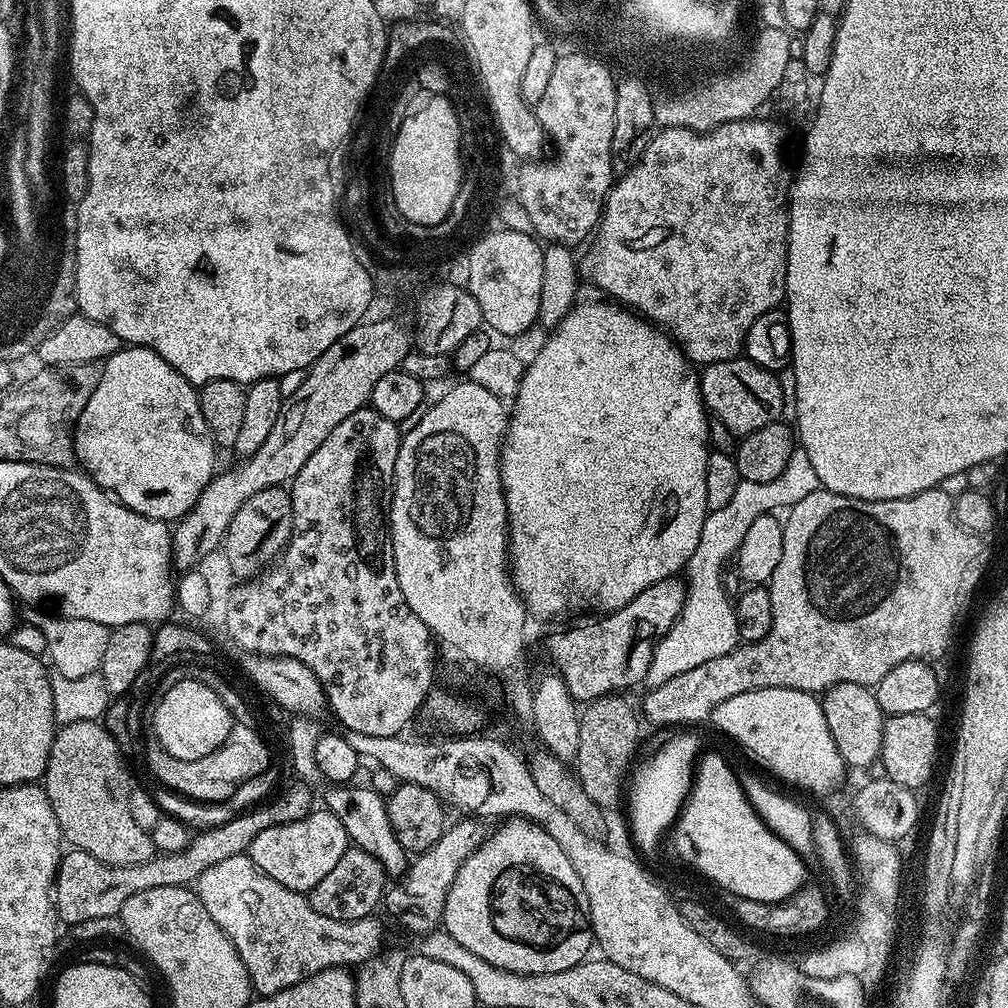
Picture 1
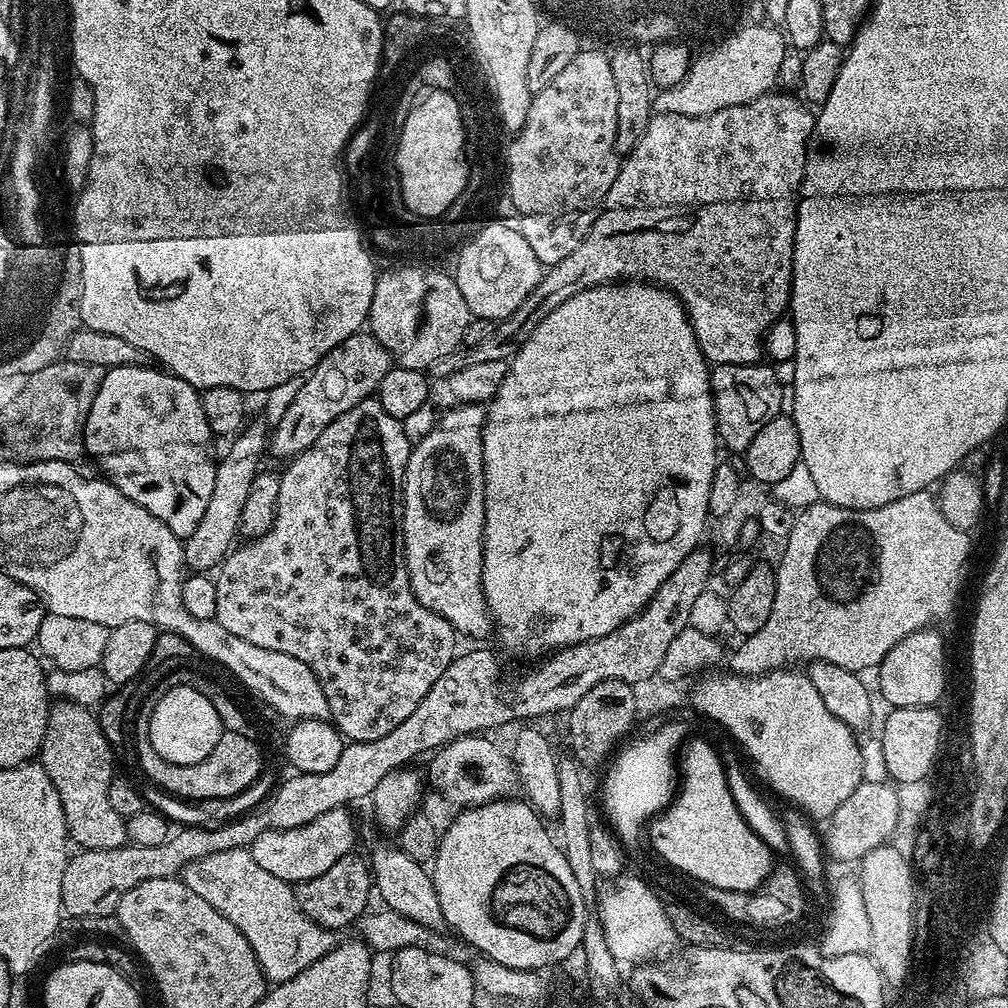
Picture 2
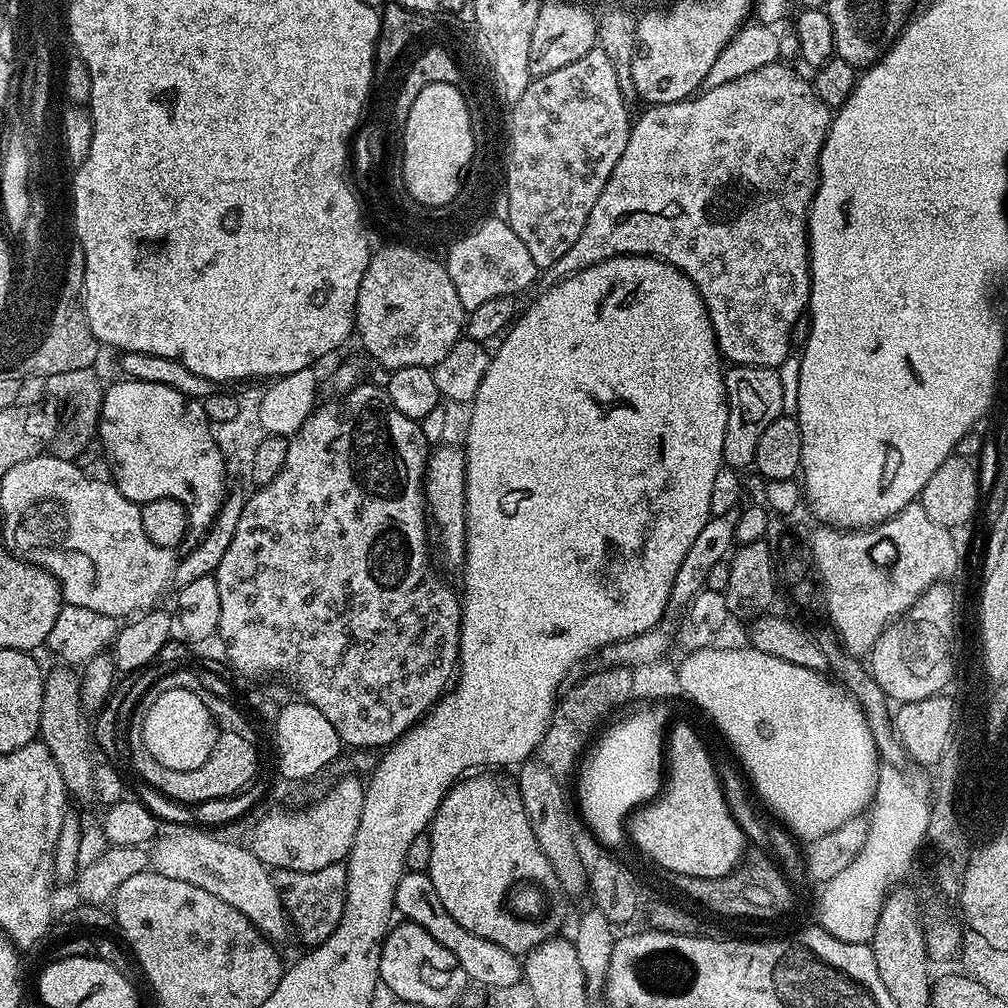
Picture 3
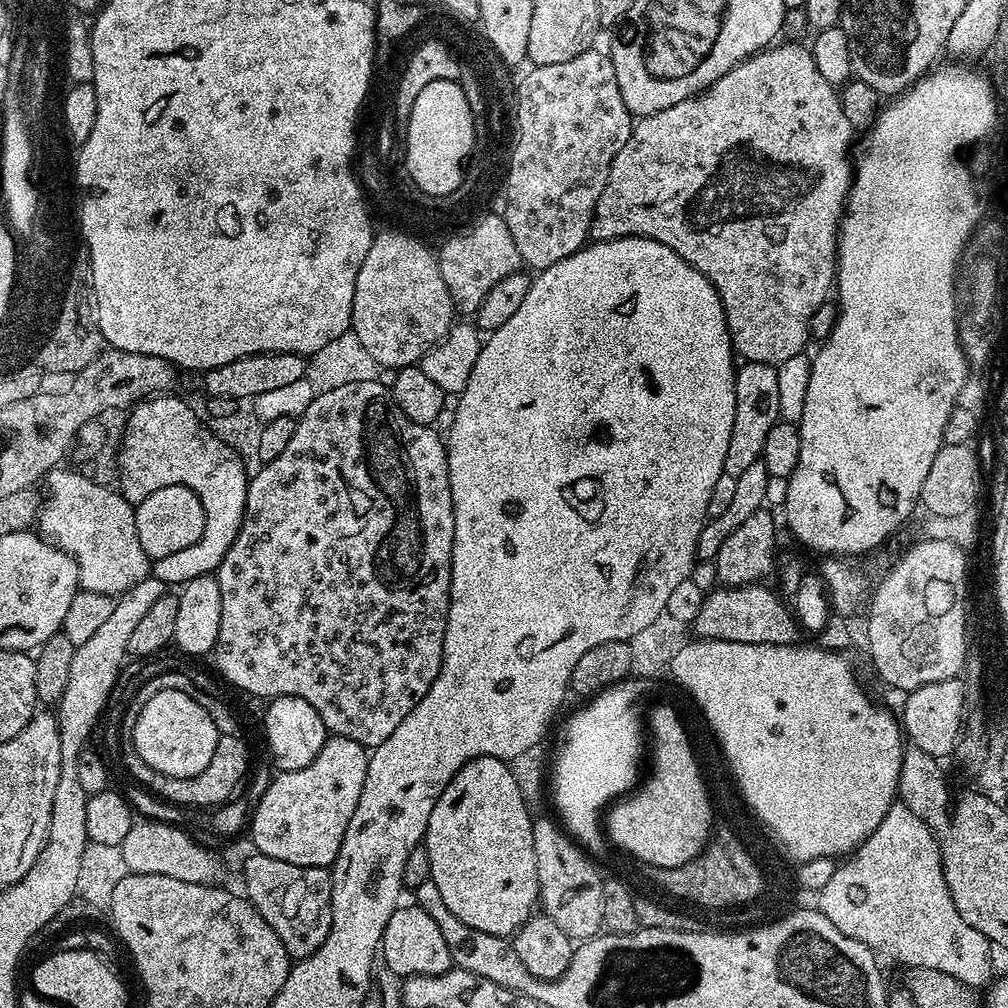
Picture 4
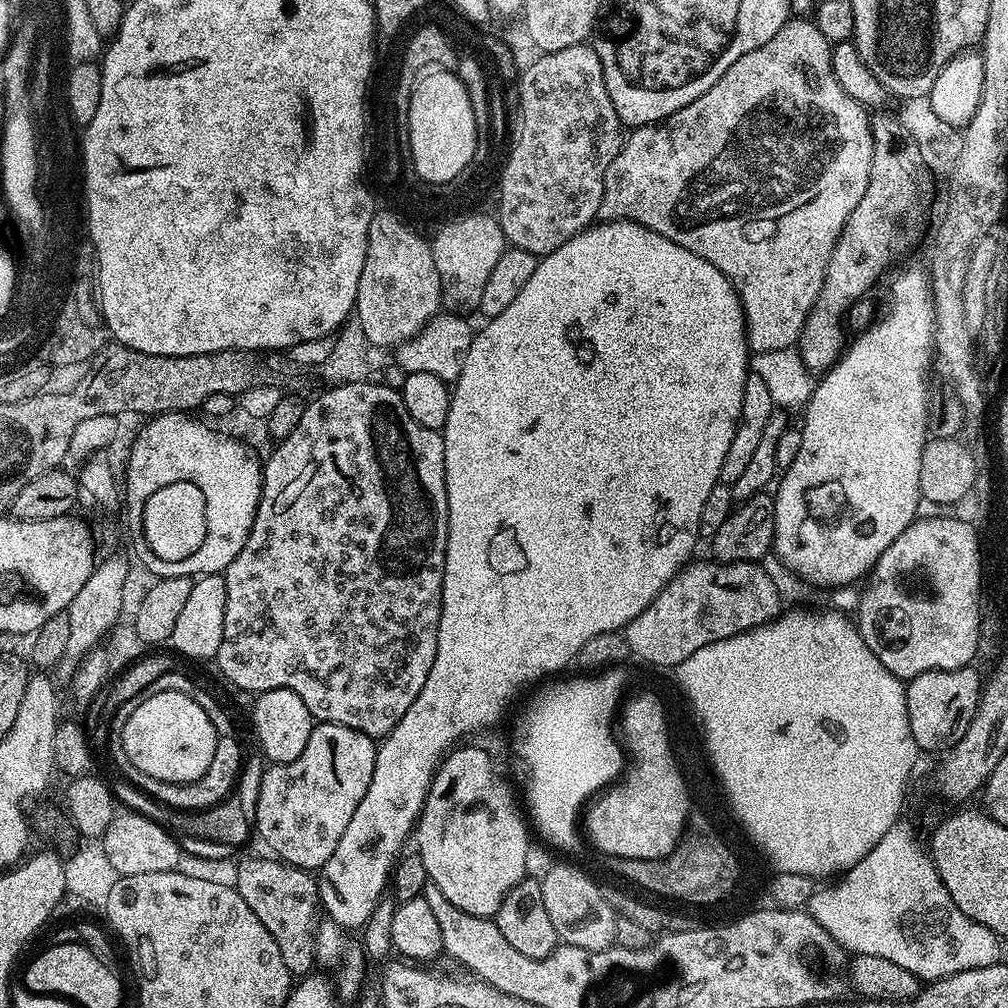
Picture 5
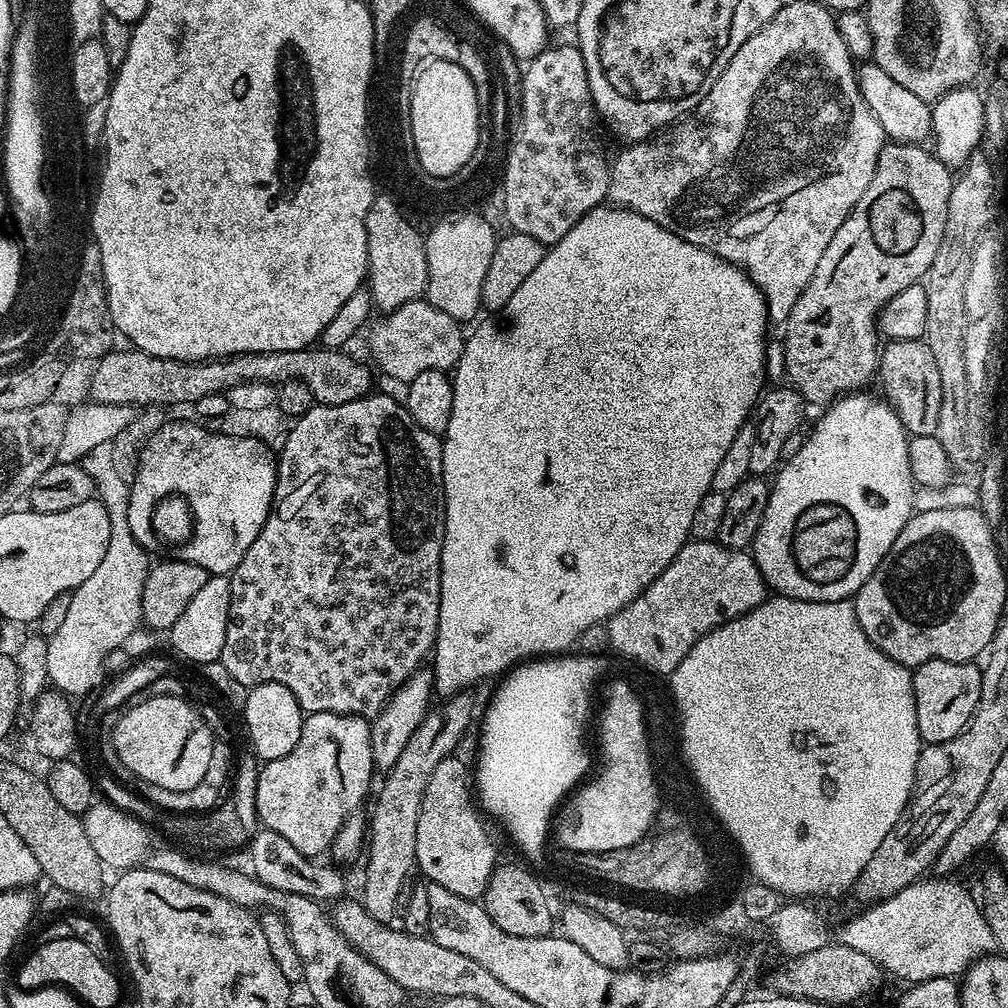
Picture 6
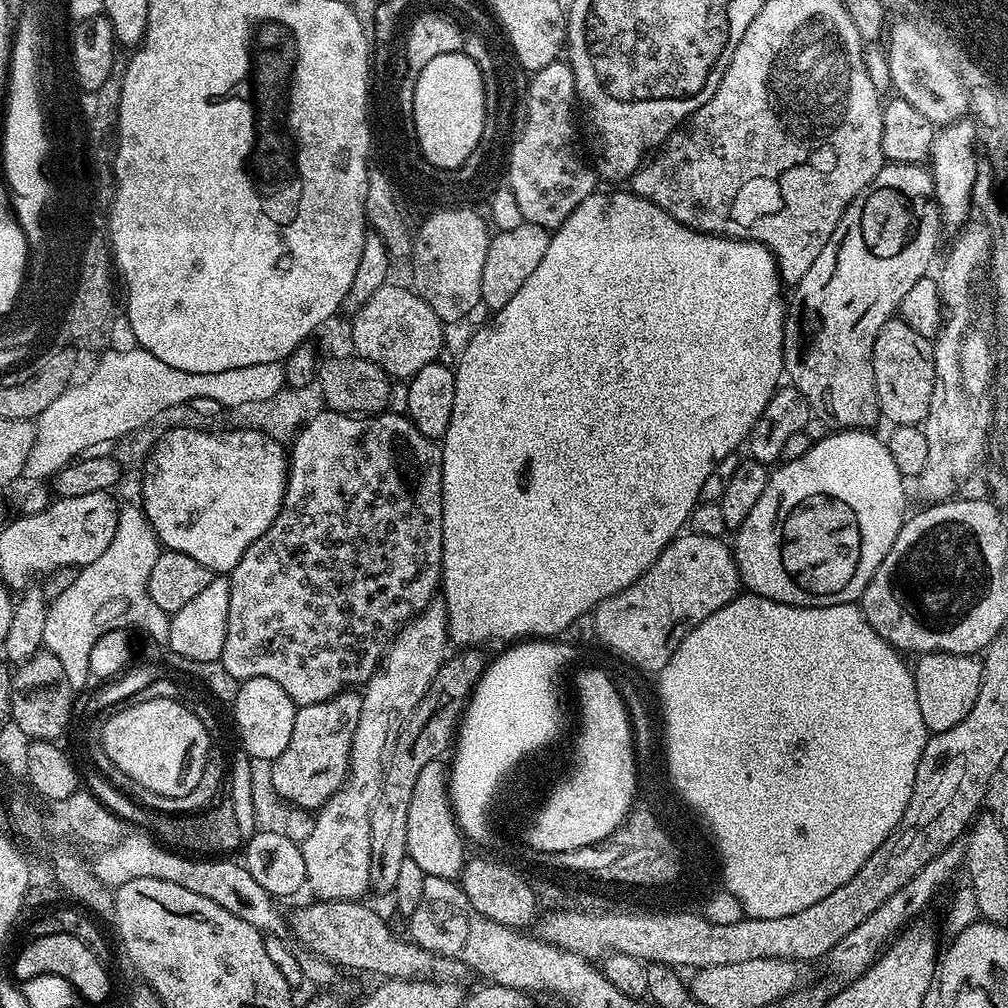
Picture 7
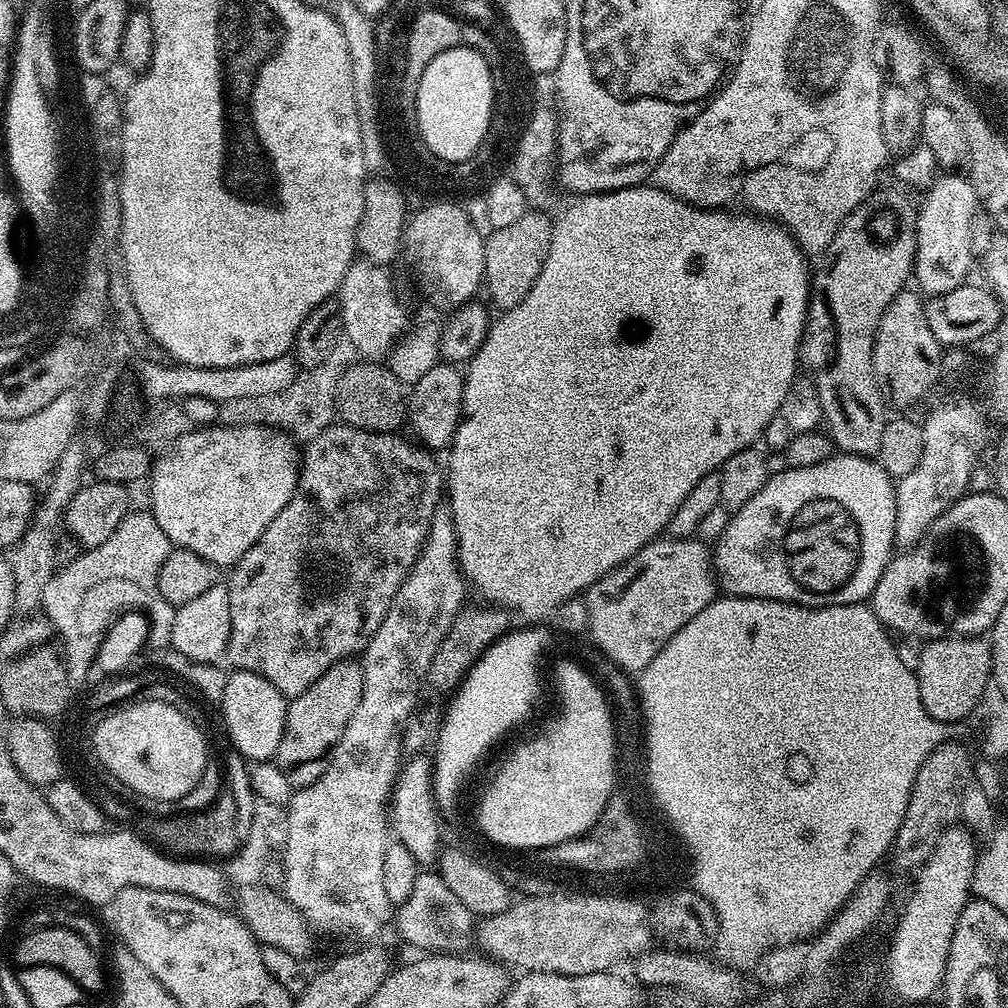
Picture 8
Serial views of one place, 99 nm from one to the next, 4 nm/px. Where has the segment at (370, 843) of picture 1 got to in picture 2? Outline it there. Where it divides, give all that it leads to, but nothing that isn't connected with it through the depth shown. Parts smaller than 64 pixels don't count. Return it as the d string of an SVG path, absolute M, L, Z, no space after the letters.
M380 844L370 855L370 867L375 891L384 899L383 907L389 912L396 912L418 926L426 926L435 932L444 932L446 925L442 906L438 906L438 894L434 890L431 871L423 863L414 861L399 846L387 848Z

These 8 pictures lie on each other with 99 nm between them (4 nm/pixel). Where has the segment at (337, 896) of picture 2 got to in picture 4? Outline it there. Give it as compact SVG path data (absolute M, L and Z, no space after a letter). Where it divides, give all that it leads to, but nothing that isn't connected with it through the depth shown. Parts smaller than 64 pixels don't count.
M253 851L244 860L243 895L266 918L268 925L282 938L293 961L306 958L326 942L332 925L332 873L327 868L294 866L278 862L266 854Z

